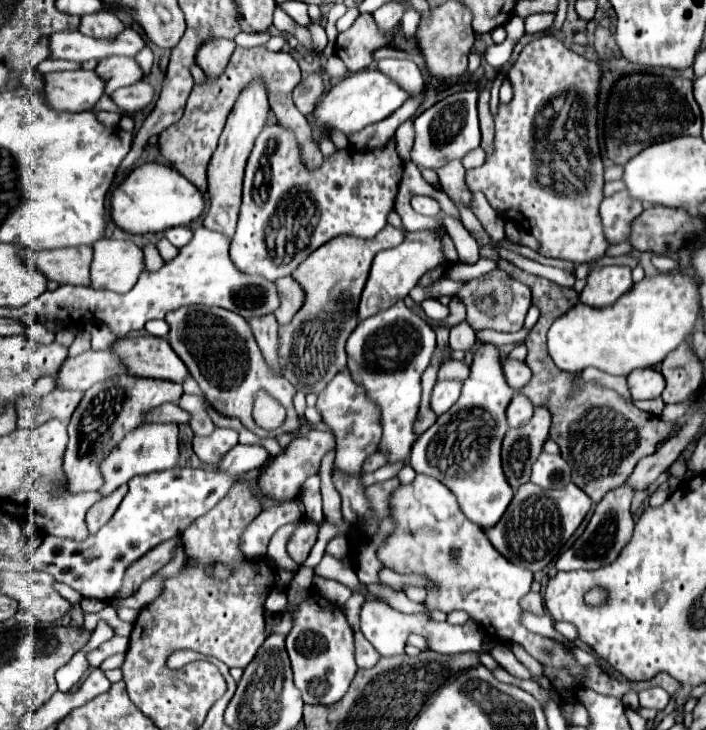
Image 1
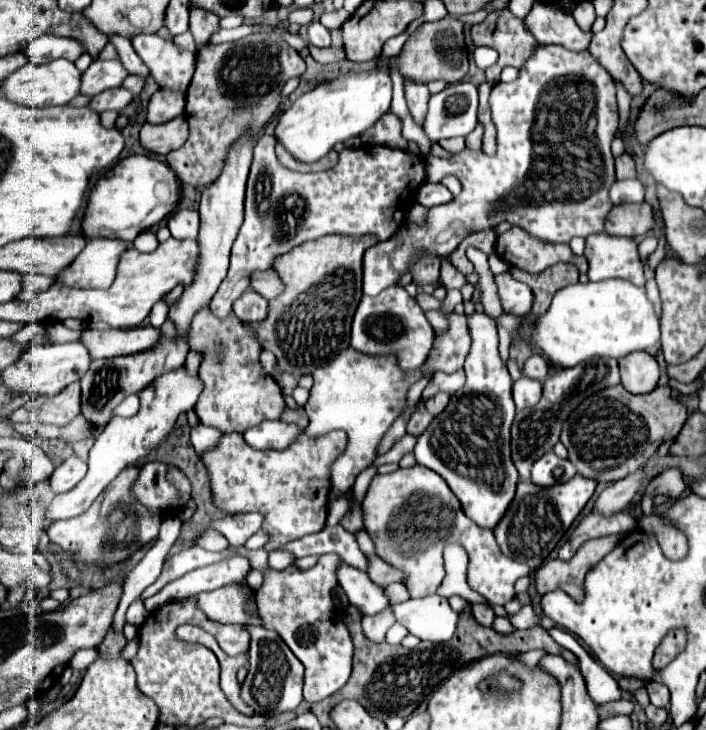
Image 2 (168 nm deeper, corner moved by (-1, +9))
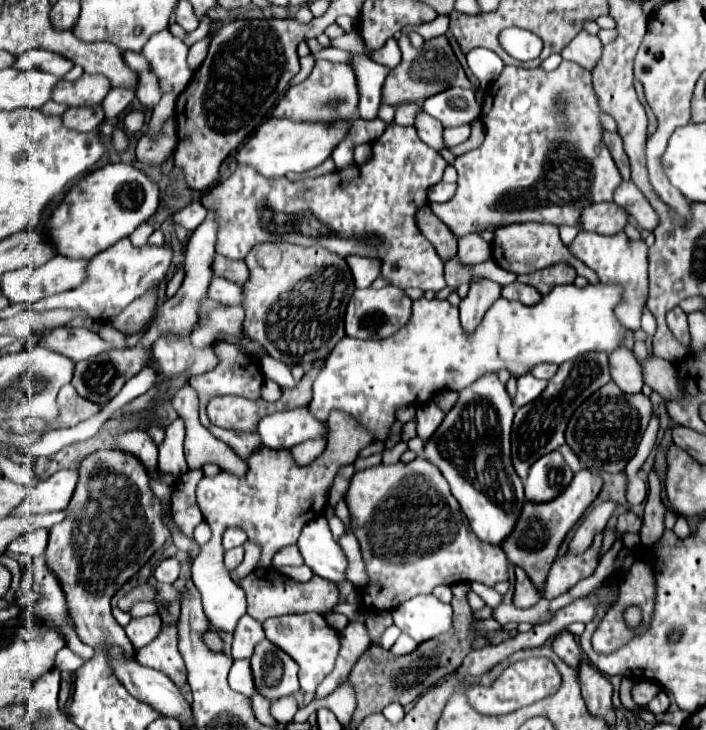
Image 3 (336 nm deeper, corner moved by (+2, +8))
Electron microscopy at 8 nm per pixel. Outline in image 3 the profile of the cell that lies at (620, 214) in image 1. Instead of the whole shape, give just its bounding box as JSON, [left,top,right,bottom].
[614,181,658,231]

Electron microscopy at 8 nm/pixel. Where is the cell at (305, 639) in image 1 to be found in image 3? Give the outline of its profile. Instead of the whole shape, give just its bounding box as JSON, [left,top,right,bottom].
[262,613,340,693]

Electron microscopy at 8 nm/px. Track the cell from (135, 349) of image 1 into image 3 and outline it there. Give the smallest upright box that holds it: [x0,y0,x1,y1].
[38,327,112,361]

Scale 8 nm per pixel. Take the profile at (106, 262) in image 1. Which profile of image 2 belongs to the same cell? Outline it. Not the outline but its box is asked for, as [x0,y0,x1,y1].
[55,240,129,288]

